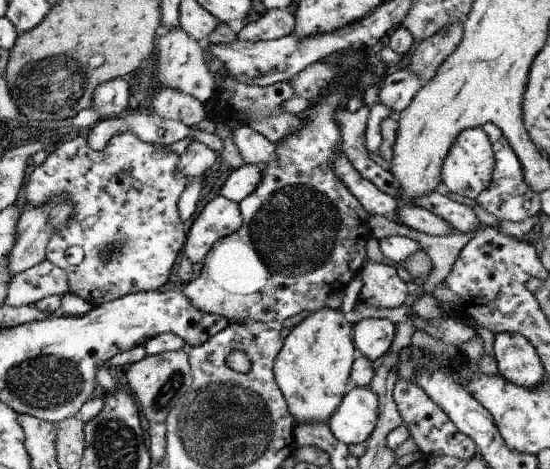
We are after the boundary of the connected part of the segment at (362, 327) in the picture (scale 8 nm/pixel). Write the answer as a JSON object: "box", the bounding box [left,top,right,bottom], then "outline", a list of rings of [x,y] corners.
{"box":[352,319,396,362],"outline":[[[365,319],[353,327],[352,339],[358,354],[377,362],[389,353],[396,332],[391,320]]]}

